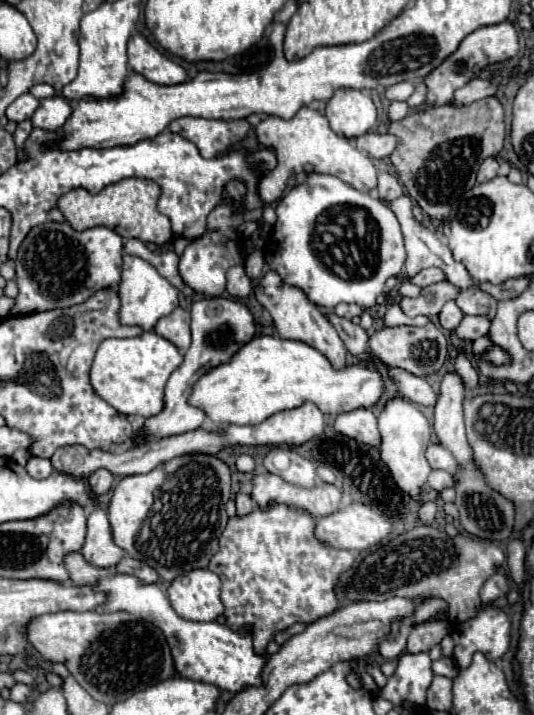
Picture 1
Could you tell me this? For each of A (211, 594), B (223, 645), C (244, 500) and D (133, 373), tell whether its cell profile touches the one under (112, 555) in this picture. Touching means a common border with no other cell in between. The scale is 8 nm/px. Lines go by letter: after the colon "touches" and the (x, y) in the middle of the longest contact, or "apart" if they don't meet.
A: apart
B: touches (93, 563)
C: apart
D: apart

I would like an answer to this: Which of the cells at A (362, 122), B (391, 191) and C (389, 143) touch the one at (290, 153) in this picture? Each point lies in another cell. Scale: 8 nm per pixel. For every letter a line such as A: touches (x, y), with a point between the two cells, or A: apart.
A: touches (333, 130)
B: touches (376, 179)
C: touches (363, 151)

